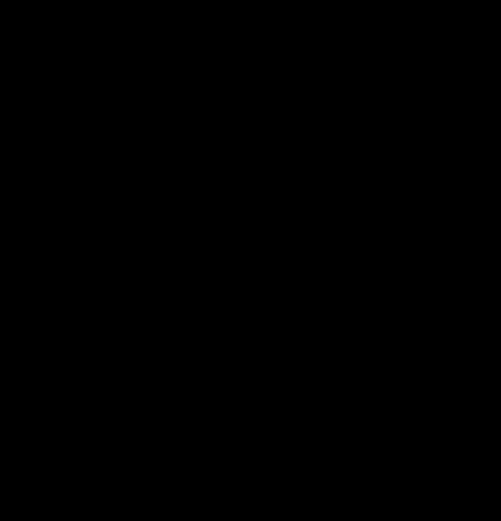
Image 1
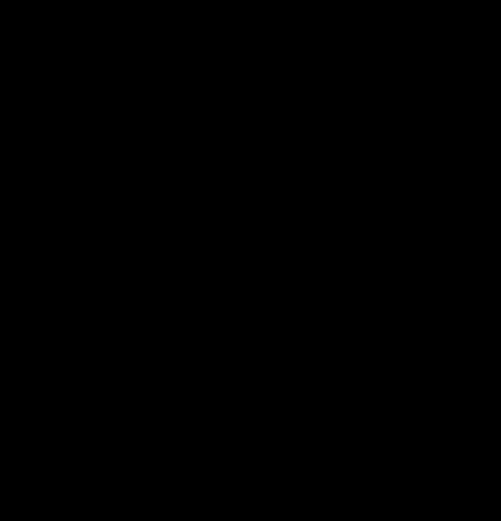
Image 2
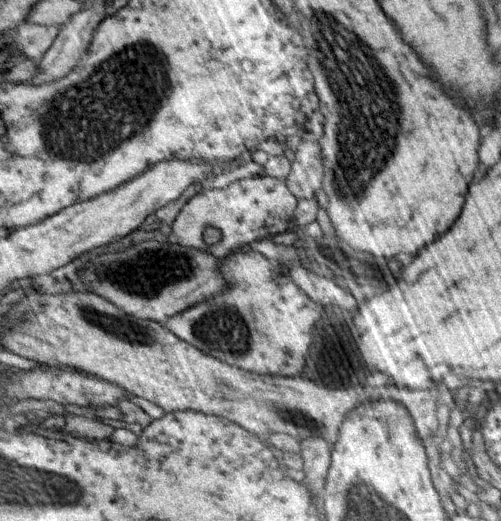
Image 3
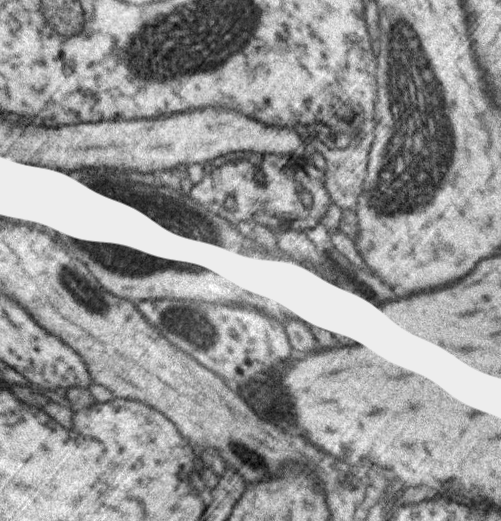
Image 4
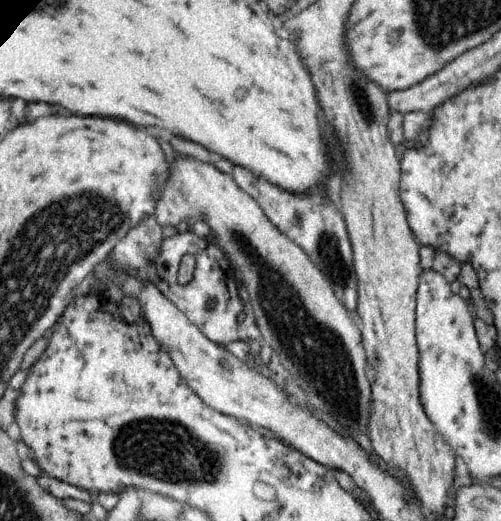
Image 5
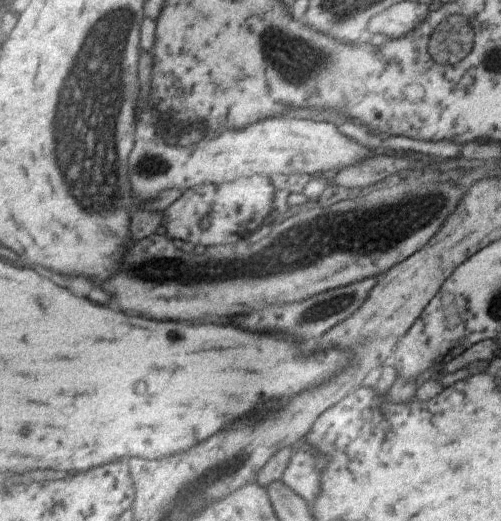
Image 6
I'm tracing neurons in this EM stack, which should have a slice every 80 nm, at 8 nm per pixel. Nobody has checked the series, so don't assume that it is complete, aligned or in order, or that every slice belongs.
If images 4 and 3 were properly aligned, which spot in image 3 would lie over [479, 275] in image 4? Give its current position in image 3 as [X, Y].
[469, 202]

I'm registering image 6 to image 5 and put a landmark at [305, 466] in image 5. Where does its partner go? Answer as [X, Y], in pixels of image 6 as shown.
[423, 135]

